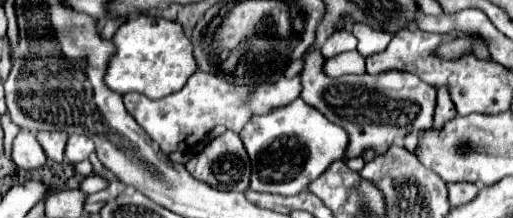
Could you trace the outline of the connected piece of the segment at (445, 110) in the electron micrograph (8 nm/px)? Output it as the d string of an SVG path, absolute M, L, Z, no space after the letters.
M446 86L438 88L438 104L436 104L436 114L434 114L434 128L438 128L440 124L448 122L452 116L456 116L456 108L450 100L450 92Z

